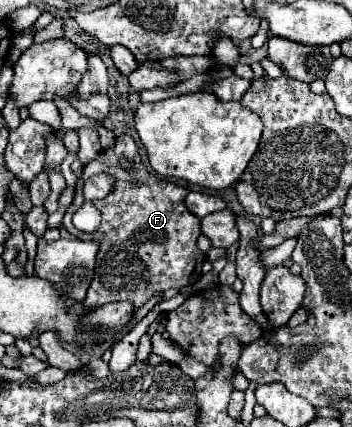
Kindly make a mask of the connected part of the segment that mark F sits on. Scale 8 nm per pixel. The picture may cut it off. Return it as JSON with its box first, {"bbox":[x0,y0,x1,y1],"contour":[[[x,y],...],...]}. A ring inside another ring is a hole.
{"bbox":[62,134,206,308],"contour":[[[130,134],[118,136],[114,148],[102,150],[98,154],[98,158],[84,168],[84,172],[82,172],[78,184],[76,184],[74,202],[66,210],[62,226],[72,236],[76,236],[80,240],[94,240],[94,242],[100,244],[98,256],[96,256],[94,278],[92,278],[92,284],[88,288],[86,300],[82,302],[86,308],[96,308],[96,306],[102,306],[102,304],[122,302],[122,300],[132,302],[134,308],[140,308],[140,306],[144,306],[158,292],[164,292],[168,288],[190,286],[190,284],[194,284],[198,280],[198,276],[202,274],[202,264],[206,260],[206,254],[200,252],[198,246],[196,246],[196,240],[200,236],[200,218],[196,218],[186,208],[186,204],[184,204],[186,194],[188,194],[188,188],[178,186],[178,184],[174,184],[170,180],[162,180],[154,172],[148,170],[148,166],[142,162],[140,150],[138,150],[138,146],[136,146],[136,142],[132,140]],[[120,156],[128,156],[130,160],[134,160],[134,172],[124,172],[120,168],[120,164],[118,164]],[[94,174],[108,174],[108,176],[112,176],[114,178],[114,186],[112,186],[112,192],[106,198],[92,202],[102,212],[102,224],[100,224],[100,228],[96,232],[92,232],[92,234],[84,234],[84,232],[78,232],[72,226],[72,214],[76,212],[76,202],[84,202],[84,198],[82,198],[82,186],[84,186],[84,182],[90,176],[94,176]]]}

